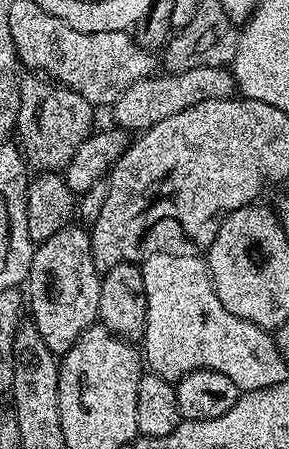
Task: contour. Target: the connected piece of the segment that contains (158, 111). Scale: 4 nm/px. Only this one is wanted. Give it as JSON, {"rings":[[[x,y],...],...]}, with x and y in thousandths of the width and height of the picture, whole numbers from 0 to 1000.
{"rings":[[[775,145],[744,149],[661,149],[644,163],[574,160],[571,171],[533,167],[481,176],[481,185],[453,185],[426,212],[394,225],[384,249],[401,285],[436,292],[498,292],[536,283],[561,265],[588,256],[619,256],[619,247],[647,247],[647,238],[675,238],[675,229],[702,229],[730,220],[810,223],[820,185],[803,160]]]}

